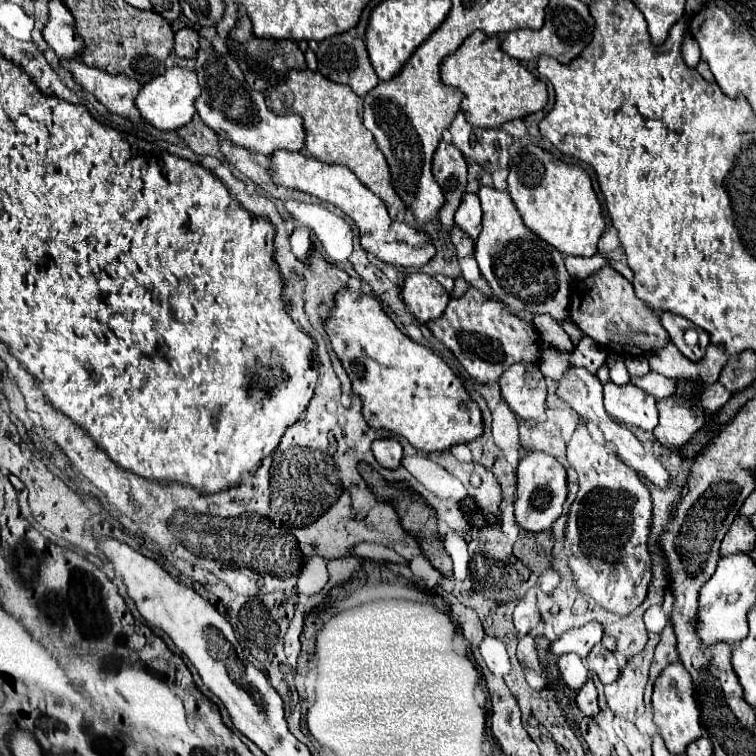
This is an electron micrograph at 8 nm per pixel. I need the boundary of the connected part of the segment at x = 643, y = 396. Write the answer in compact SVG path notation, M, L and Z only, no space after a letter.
M613 382L605 384L605 410L613 420L627 426L639 426L643 430L653 430L657 426L657 406L655 398L649 398L645 390L635 384L617 386Z

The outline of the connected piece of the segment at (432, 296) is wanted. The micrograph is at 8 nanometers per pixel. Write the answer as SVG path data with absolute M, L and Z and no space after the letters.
M409 274L403 282L401 298L421 324L439 318L449 302L447 290L429 274Z

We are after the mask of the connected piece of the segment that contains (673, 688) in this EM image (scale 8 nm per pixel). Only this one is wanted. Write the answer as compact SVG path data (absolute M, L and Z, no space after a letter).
M681 664L667 666L659 678L655 680L653 690L653 722L659 728L661 738L671 754L683 754L687 744L701 736L701 720L699 720L699 706L695 702L695 690L691 676Z

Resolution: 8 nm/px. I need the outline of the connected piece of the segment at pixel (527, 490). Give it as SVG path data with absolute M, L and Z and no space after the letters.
M529 452L519 460L517 466L517 500L515 500L515 518L517 524L529 532L541 532L553 526L563 510L567 498L565 468L545 452Z

